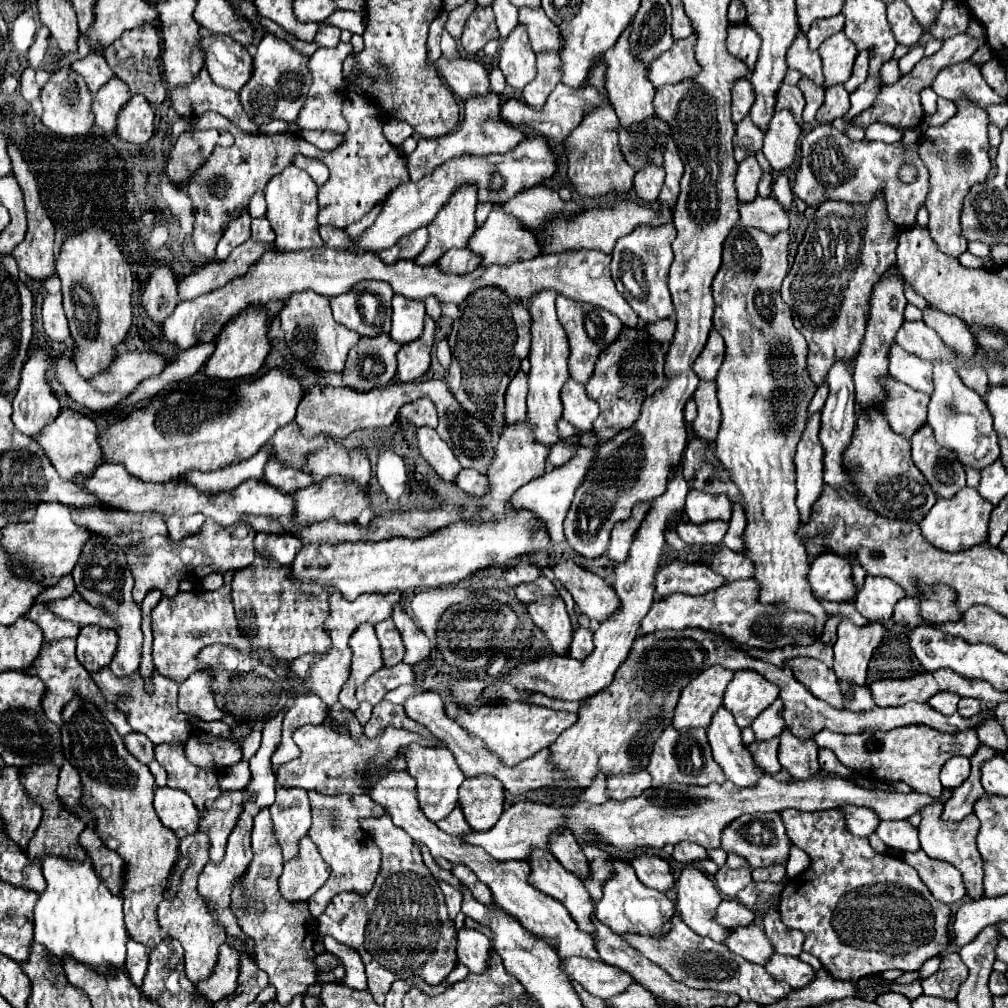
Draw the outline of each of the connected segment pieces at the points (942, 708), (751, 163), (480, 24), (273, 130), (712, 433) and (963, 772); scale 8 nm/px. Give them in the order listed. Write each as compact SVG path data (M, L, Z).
M938 692L938 694L934 694L934 696L928 700L928 704L930 704L936 712L940 712L940 714L944 714L944 716L950 716L950 714L956 712L958 696L952 694L952 692Z
M746 156L746 160L738 164L738 174L736 174L736 190L740 202L752 202L756 198L756 186L760 178L762 178L762 168L756 156Z
M478 6L470 18L464 24L462 32L462 48L468 56L474 56L478 50L482 50L490 40L498 40L500 34L496 30L496 18L490 6Z
M274 120L270 124L262 124L260 126L262 134L280 134L280 132L286 132L286 130L288 130L288 124L282 122L282 120Z
M700 382L694 400L698 404L698 418L694 420L694 432L706 440L714 442L718 436L718 420L722 414L718 412L718 396L716 396L716 382Z
M954 756L950 758L942 772L940 772L940 782L944 788L958 788L966 778L970 776L970 760L966 756Z

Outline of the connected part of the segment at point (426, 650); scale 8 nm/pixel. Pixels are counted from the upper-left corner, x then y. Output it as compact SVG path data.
M400 604L394 606L394 614L392 620L396 624L396 628L402 634L402 640L406 644L406 656L404 662L406 664L416 664L422 658L426 658L430 654L430 640L426 638L426 634L422 630L418 630L418 626L414 624L414 620L402 610Z

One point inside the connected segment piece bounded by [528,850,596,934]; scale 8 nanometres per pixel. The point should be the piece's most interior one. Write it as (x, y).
(547, 874)

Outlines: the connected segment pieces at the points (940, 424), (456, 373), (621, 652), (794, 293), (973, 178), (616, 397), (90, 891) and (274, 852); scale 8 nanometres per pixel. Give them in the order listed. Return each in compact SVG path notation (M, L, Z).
M934 362L934 394L928 406L928 426L944 448L950 448L962 466L982 470L1000 456L998 436L992 428L992 416L980 394L966 388L948 362Z
M482 288L468 296L460 306L460 316L452 324L448 336L452 348L452 364L448 368L446 384L464 412L478 416L498 438L506 426L504 422L504 394L508 382L518 372L520 362L530 350L530 312L520 302L512 302L498 288Z
M674 470L666 492L652 502L652 508L636 534L628 560L614 568L616 594L618 594L622 606L620 606L620 610L614 612L614 616L610 616L606 622L602 622L598 626L598 630L594 632L594 652L586 660L576 660L568 655L546 654L534 662L520 664L520 666L508 670L508 674L498 678L494 684L486 684L484 680L458 680L456 684L448 686L448 690L454 698L454 704L466 710L468 706L474 706L482 698L486 688L490 688L490 686L498 688L504 682L514 686L520 694L544 694L554 700L586 700L586 698L598 694L602 688L606 688L612 682L612 676L618 670L618 666L626 660L626 656L632 648L632 642L638 634L640 622L648 614L650 604L654 602L654 576L658 572L662 550L666 546L664 528L670 526L670 520L676 518L678 512L684 508L684 498L686 498L688 490L690 488L684 482L684 478L678 474L678 470Z
M876 196L872 204L822 204L812 224L806 228L806 234L798 246L796 260L782 282L782 300L792 312L794 326L808 342L808 360L806 368L816 386L826 380L826 374L834 360L852 360L862 344L868 312L870 312L870 296L874 284L880 276L896 264L896 246L898 246L898 228L886 216L886 204L882 196Z
M970 100L956 102L958 112L944 122L942 126L928 128L920 140L920 158L930 170L930 192L926 198L926 208L930 212L928 232L938 244L938 248L948 256L960 256L966 252L968 240L962 236L960 228L960 212L962 200L970 188L982 180L986 180L990 172L988 158L988 134L986 128L990 124L986 110L974 106Z
M624 326L618 340L614 340L610 348L602 350L598 364L594 366L594 372L586 382L588 396L596 400L600 406L600 416L592 424L592 430L598 436L598 440L606 442L614 438L618 432L630 428L638 420L642 402L648 396L652 396L658 388L662 388L664 358L666 358L666 350L662 348L662 344L650 340L648 334L644 336L642 328Z
M44 856L42 858L42 872L46 878L46 890L40 894L34 906L34 942L44 944L48 954L64 960L64 956L74 956L76 960L84 962L86 966L108 974L110 970L120 970L126 964L126 942L128 932L122 914L122 898L110 894L106 884L96 876L92 860L68 860L62 856Z
M262 808L262 812L256 814L254 818L254 828L252 828L252 864L248 866L244 878L234 886L232 890L232 910L242 926L242 932L254 940L254 952L258 956L256 964L260 970L268 975L268 982L276 986L278 990L278 1002L286 1006L296 994L306 994L308 986L316 982L316 964L314 956L316 952L312 950L316 938L318 938L318 922L314 916L310 916L308 904L306 902L288 902L282 898L278 892L278 876L282 874L282 850L278 848L278 840L274 836L272 824L270 824L270 810Z

